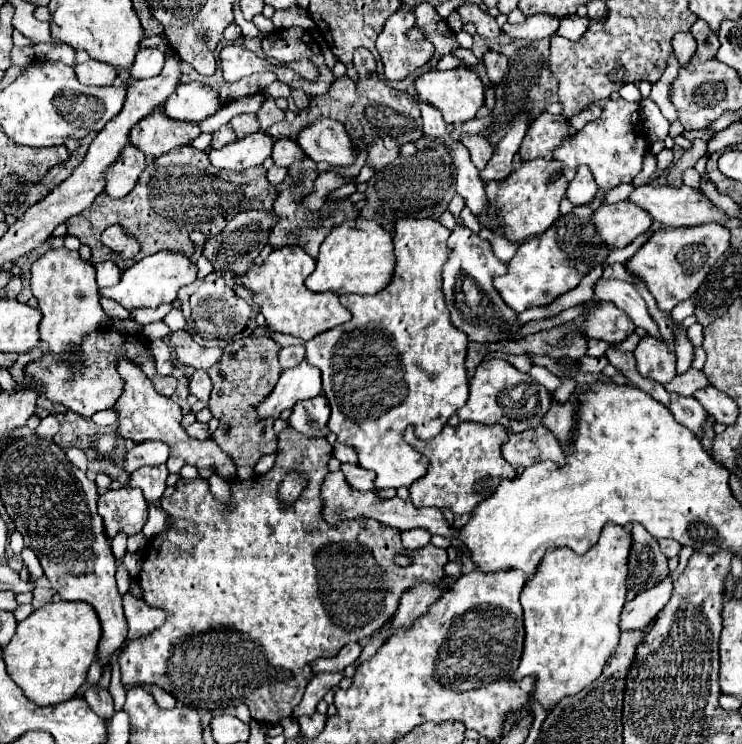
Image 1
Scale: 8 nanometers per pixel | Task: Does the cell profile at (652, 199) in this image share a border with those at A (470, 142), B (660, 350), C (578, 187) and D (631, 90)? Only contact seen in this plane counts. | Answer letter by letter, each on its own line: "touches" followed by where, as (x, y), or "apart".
A: apart
B: apart
C: apart
D: apart

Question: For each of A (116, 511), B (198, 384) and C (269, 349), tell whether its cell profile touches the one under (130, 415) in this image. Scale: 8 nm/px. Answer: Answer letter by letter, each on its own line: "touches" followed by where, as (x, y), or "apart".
A: apart
B: apart
C: touches (224, 451)

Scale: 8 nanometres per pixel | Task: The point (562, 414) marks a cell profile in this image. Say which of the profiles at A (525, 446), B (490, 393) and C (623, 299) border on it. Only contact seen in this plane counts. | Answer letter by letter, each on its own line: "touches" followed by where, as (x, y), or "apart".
A: touches (553, 434)
B: touches (546, 411)
C: apart

